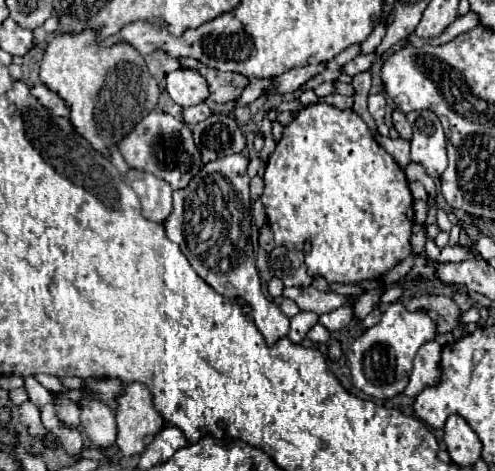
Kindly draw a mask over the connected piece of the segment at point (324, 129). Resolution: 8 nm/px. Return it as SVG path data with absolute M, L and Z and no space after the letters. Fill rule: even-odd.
M318 102L318 104L310 104L306 108L302 108L296 118L284 128L282 140L276 144L276 150L272 152L272 156L268 158L266 164L266 172L264 172L264 194L262 194L262 204L268 216L268 224L274 232L274 240L276 246L286 246L288 250L304 250L304 244L308 242L312 248L306 252L306 268L308 274L312 278L322 276L326 278L328 284L350 284L350 282L362 282L362 280L380 280L388 270L392 270L398 262L402 262L404 258L408 258L412 254L412 246L410 246L410 230L412 230L412 222L414 222L414 198L408 190L408 180L402 172L402 168L396 164L396 160L372 138L366 122L354 114L352 110L338 110L336 106L330 106L326 102Z

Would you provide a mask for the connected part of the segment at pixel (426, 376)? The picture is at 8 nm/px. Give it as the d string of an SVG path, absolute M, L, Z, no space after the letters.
M436 340L424 344L414 358L409 383L405 388L408 398L416 398L424 388L438 386L442 382L442 348Z

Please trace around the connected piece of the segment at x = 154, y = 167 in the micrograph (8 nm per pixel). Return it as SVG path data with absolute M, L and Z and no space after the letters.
M154 110L148 116L144 116L132 128L132 132L128 132L118 142L118 150L120 150L120 154L124 156L124 160L126 160L126 164L130 168L150 172L156 178L166 180L174 190L184 188L202 168L198 148L196 148L196 144L192 140L190 128L182 120L178 120L178 118L170 116L170 114L164 114L160 110Z

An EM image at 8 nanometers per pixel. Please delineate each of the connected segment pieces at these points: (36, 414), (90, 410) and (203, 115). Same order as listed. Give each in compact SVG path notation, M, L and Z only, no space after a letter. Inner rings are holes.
M24 402L20 406L20 420L28 428L30 436L36 436L36 438L44 436L44 426L40 422L40 410L32 402Z
M88 400L82 406L82 414L80 414L82 426L88 434L88 438L100 446L100 448L108 448L114 440L116 440L116 422L114 422L114 412L102 402L102 400Z
M202 102L202 104L196 104L196 106L190 106L190 108L184 108L182 112L182 118L184 122L190 126L190 124L198 124L202 120L206 120L212 112L208 110L208 106Z

